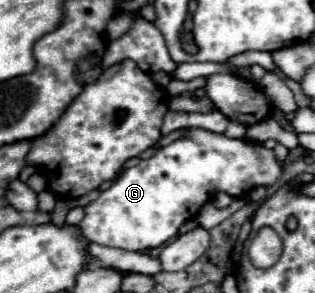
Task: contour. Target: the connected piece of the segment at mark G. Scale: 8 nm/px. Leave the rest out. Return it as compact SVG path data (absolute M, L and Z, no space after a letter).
M188 127L186 133L170 145L158 149L152 157L140 159L134 167L124 169L118 179L100 193L100 197L84 207L84 219L76 225L82 239L106 247L124 251L140 251L146 247L160 247L178 235L184 221L194 219L200 207L214 199L216 193L224 191L232 197L246 197L254 187L270 187L282 173L282 163L276 161L274 153L262 143L246 139L230 139L220 133L212 133L198 127Z

